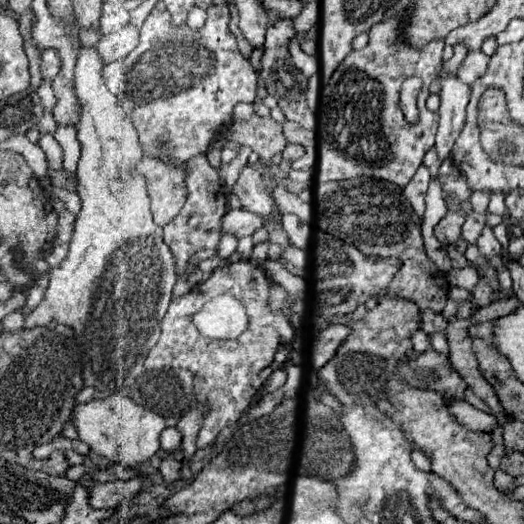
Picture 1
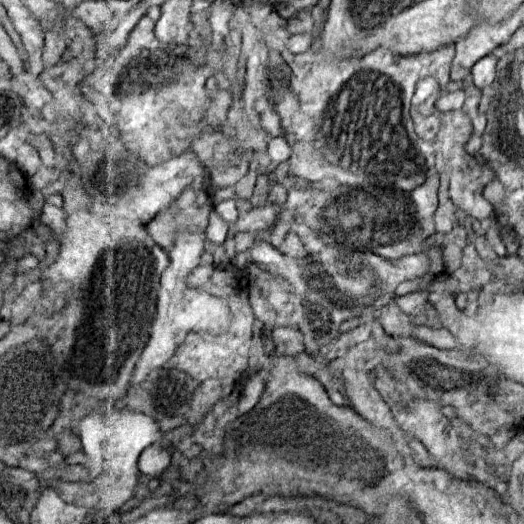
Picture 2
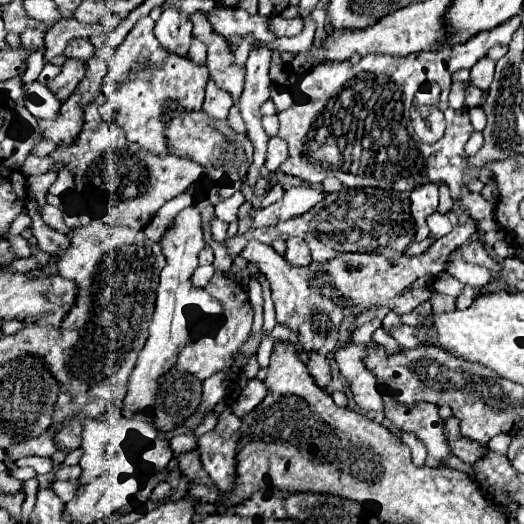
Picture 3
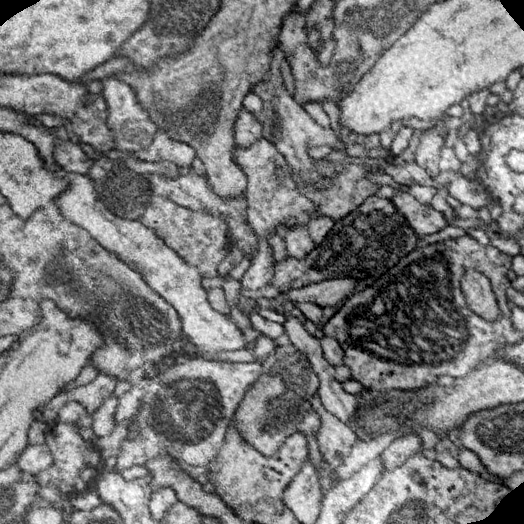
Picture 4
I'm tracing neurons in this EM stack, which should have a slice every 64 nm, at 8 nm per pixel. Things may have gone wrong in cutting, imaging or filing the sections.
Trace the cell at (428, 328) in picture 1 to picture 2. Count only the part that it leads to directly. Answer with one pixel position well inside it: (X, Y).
(429, 318)

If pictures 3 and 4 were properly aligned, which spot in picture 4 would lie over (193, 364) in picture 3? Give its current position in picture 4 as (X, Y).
(148, 213)

